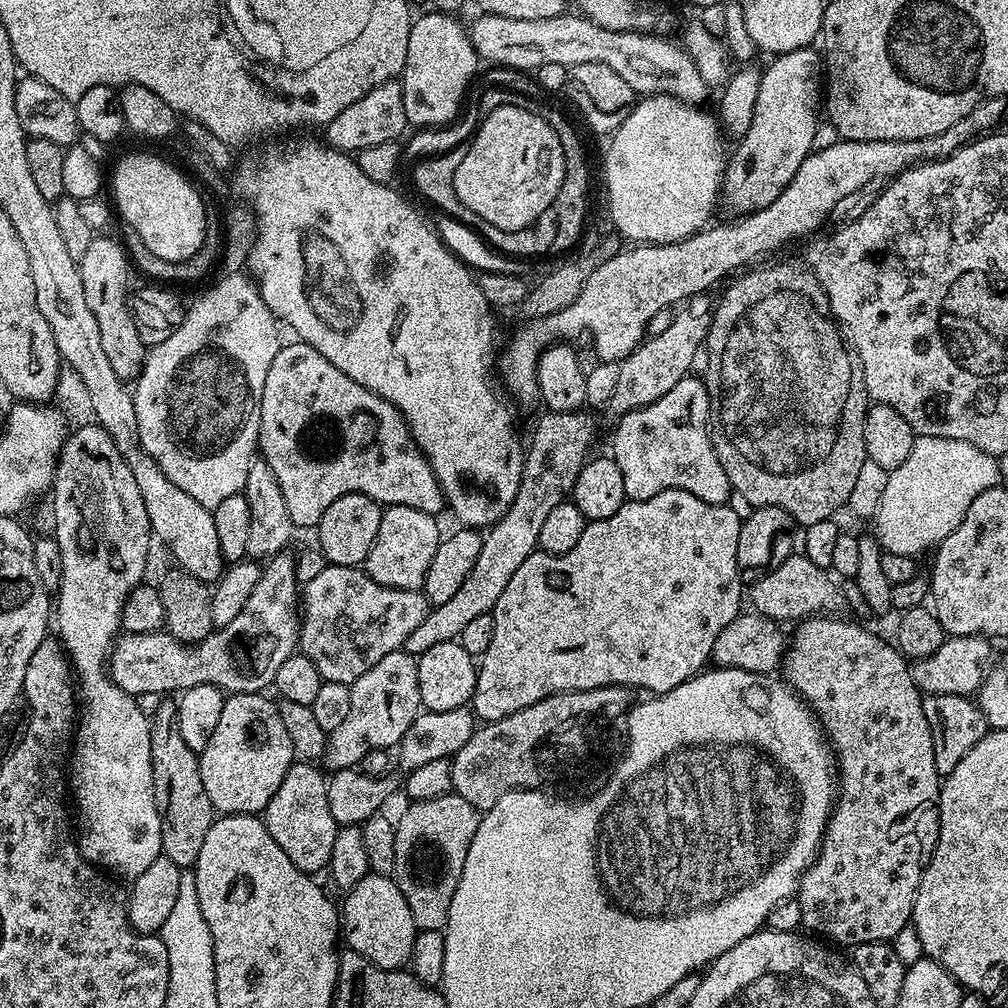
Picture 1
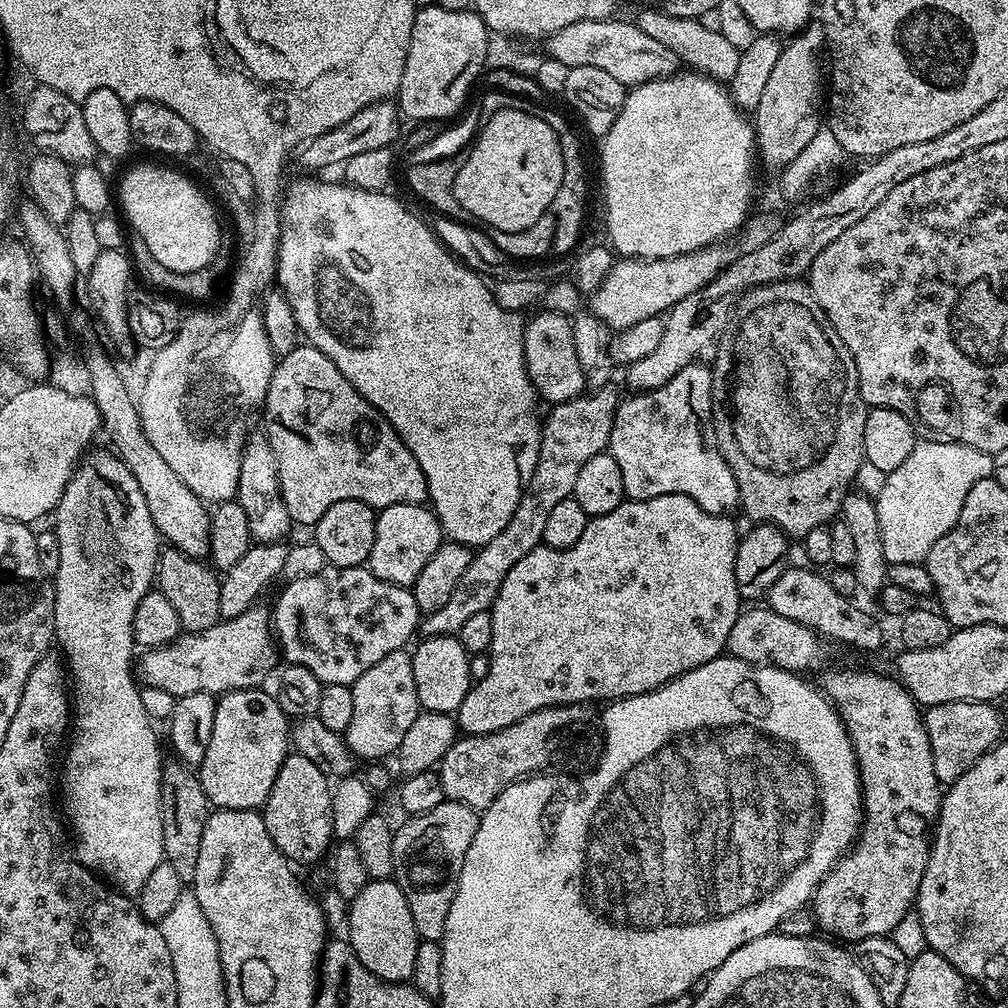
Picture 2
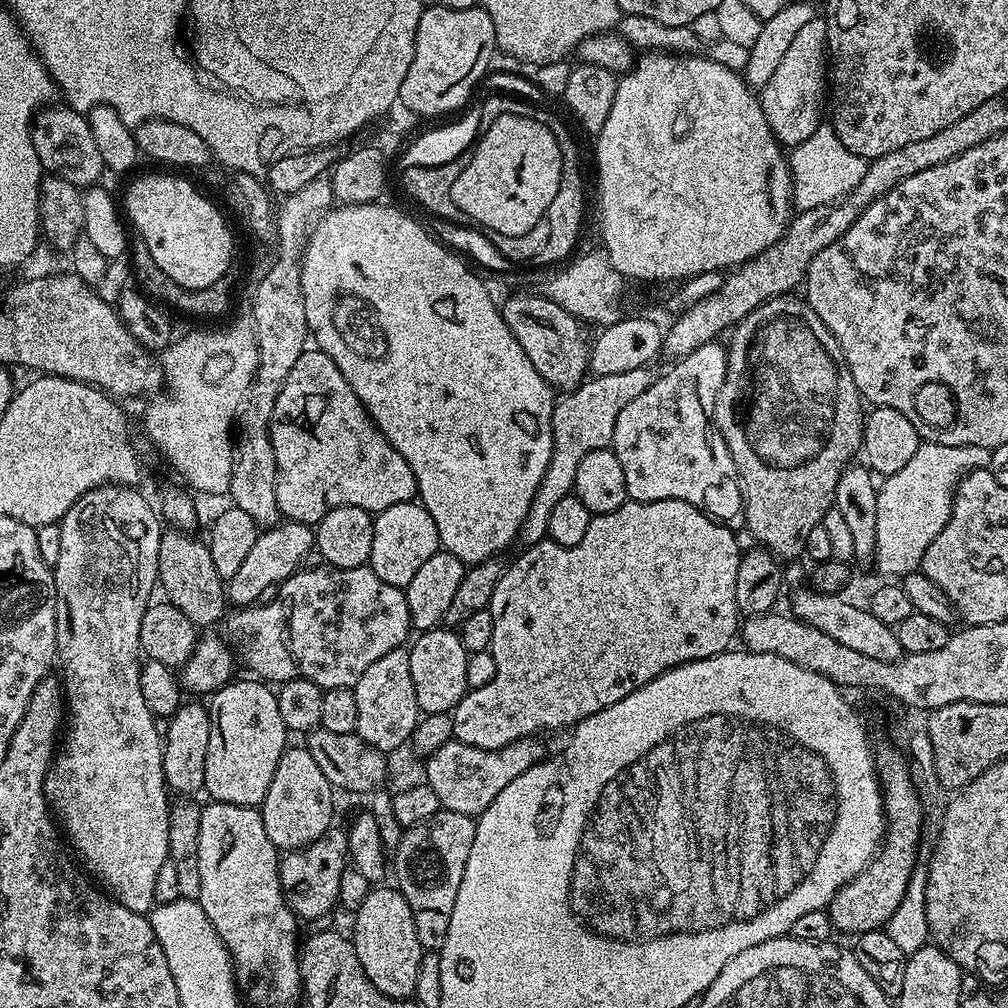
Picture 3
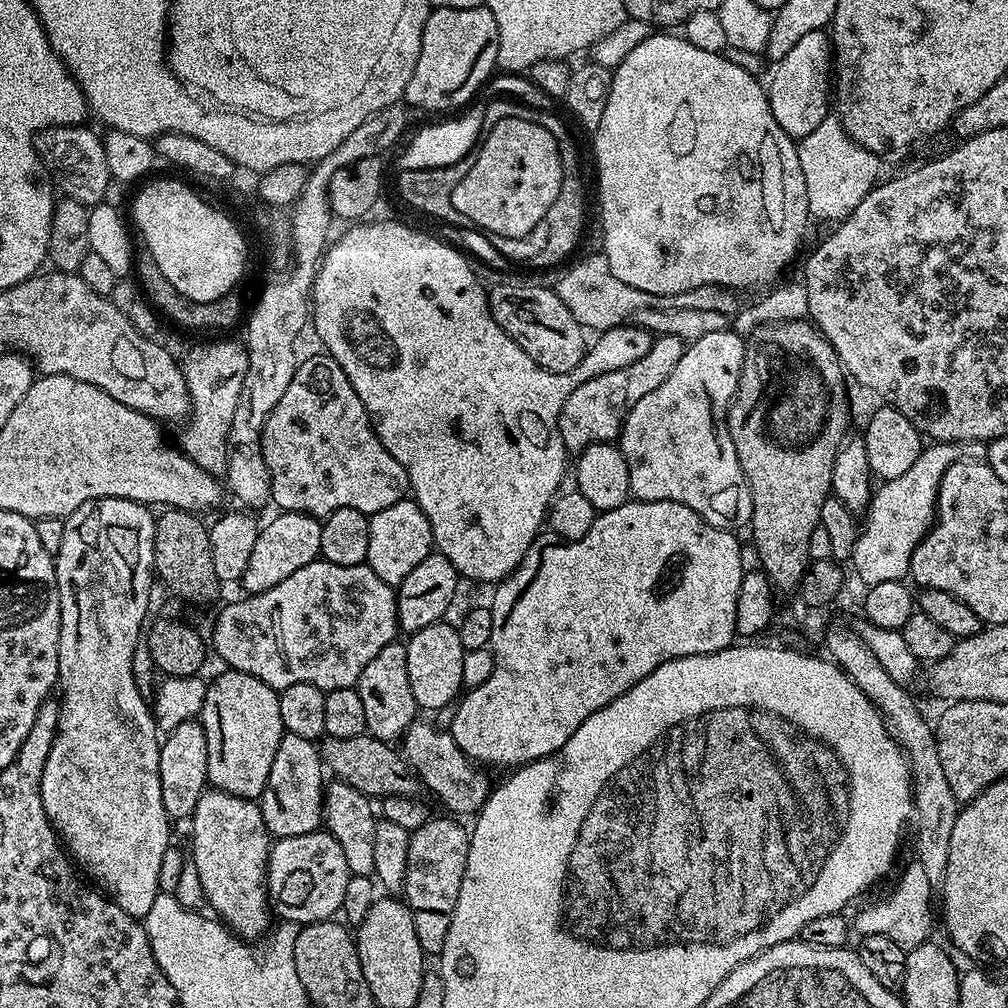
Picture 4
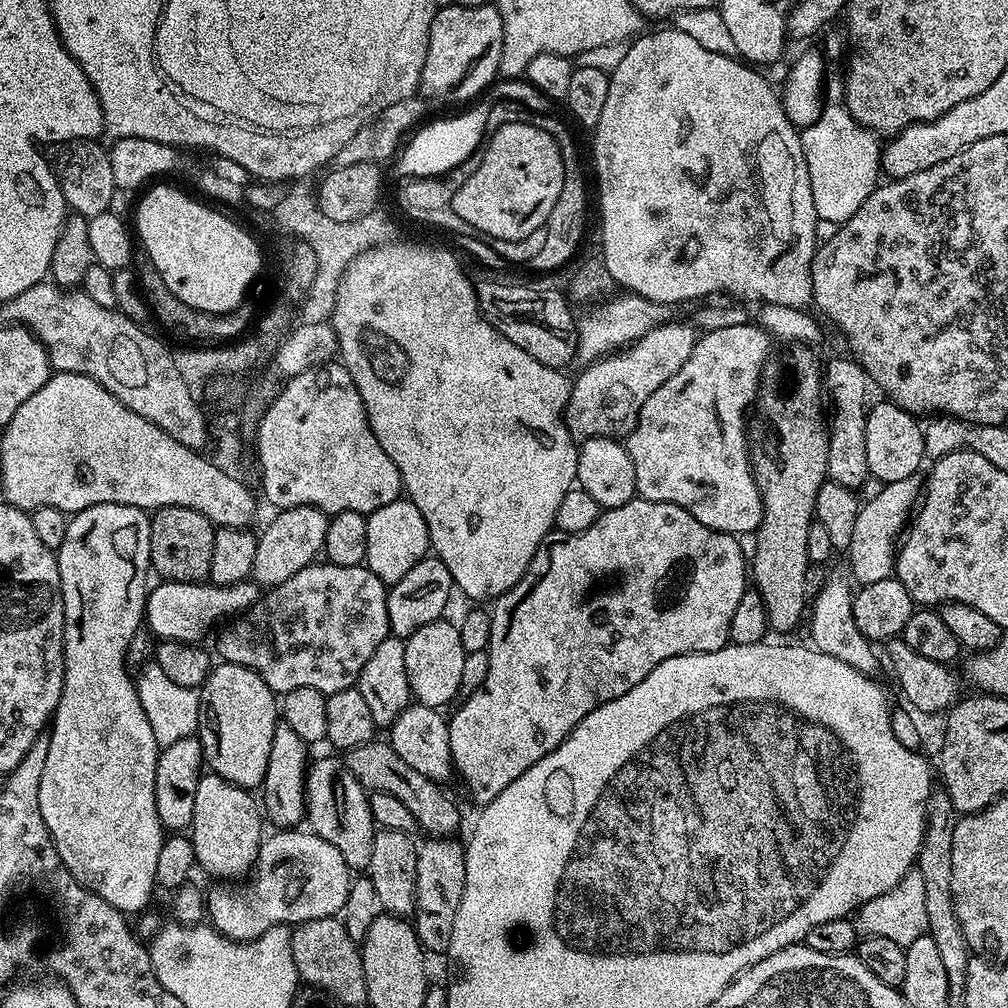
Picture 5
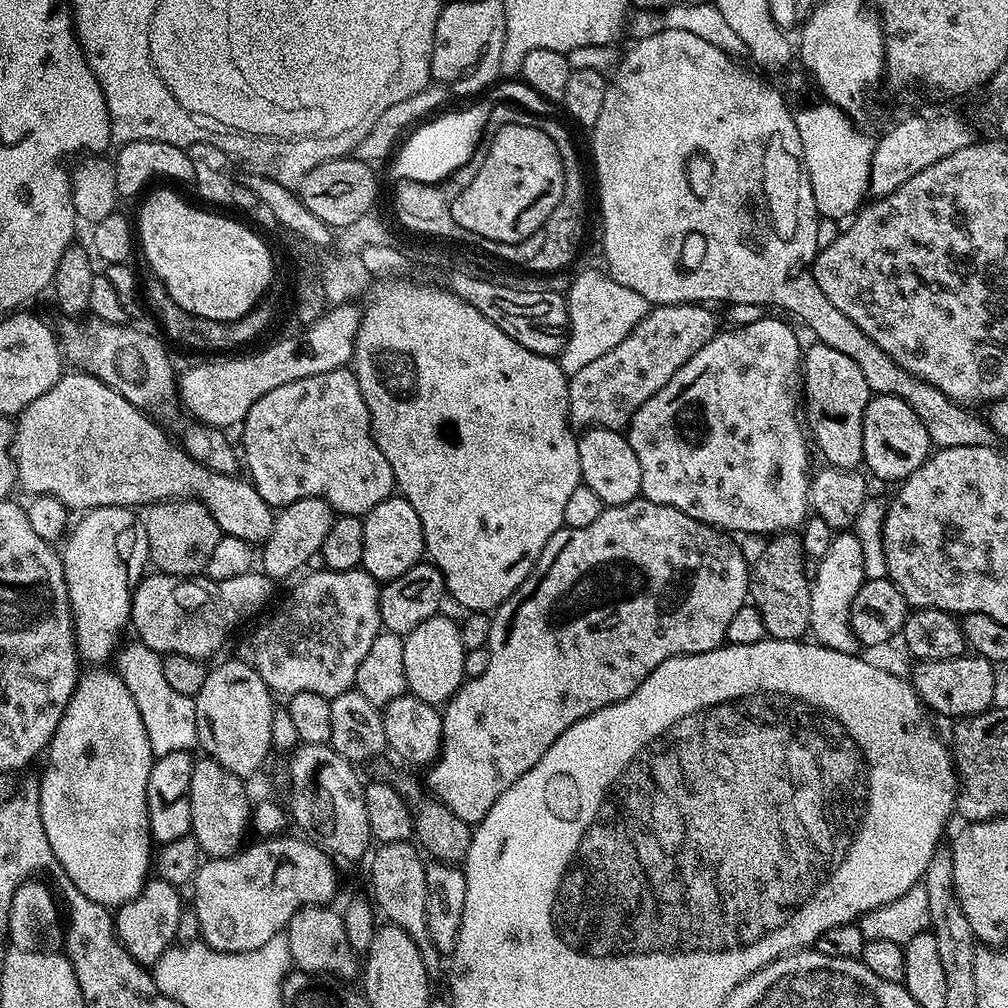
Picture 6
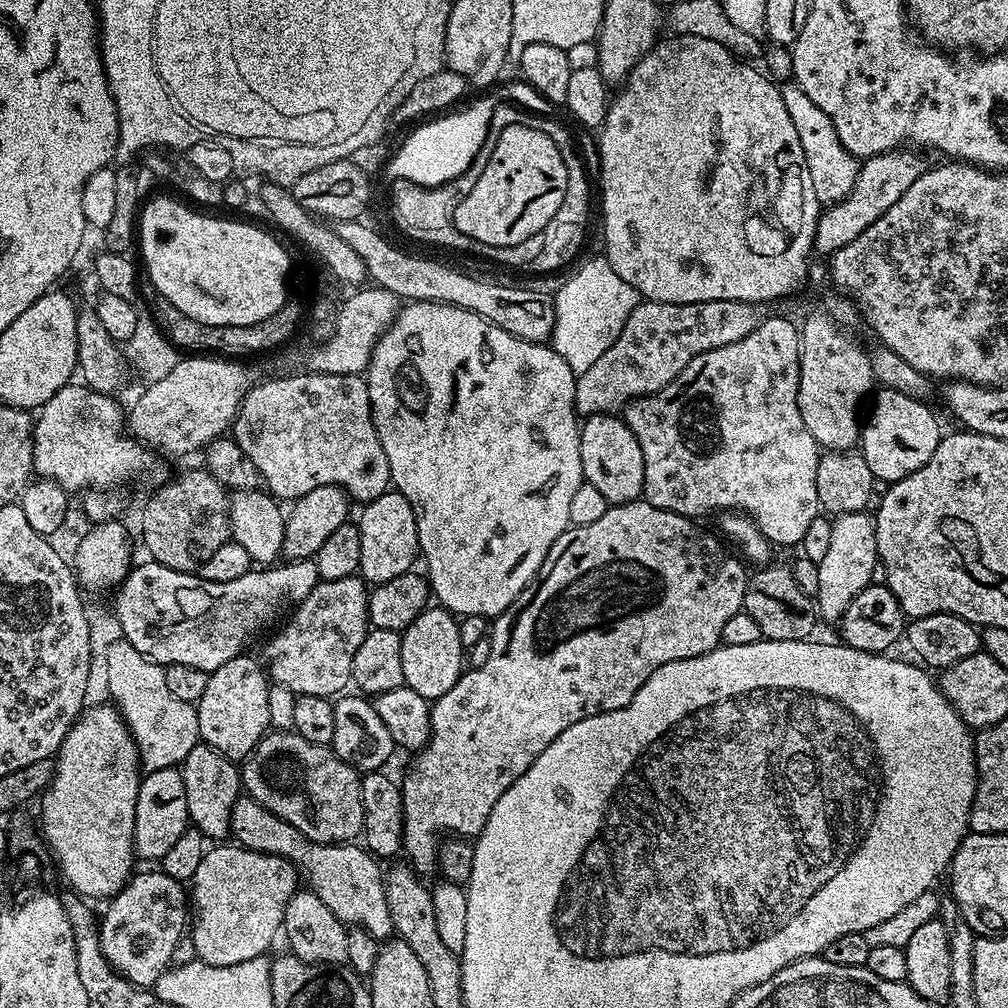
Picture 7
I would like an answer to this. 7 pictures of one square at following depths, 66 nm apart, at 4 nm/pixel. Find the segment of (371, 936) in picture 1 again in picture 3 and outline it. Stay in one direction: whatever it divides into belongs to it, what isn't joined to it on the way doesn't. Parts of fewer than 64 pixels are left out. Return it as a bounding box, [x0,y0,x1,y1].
[350,886,426,1000]

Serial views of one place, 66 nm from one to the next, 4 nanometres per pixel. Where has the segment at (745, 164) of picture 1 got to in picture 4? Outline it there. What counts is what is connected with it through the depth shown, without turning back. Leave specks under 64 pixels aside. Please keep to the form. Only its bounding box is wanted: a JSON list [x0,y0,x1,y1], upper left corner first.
[767,29,832,139]

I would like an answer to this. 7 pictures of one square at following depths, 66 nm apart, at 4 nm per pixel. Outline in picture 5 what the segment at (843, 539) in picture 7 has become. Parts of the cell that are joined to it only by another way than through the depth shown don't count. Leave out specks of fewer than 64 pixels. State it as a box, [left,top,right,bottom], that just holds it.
[810,572,876,677]

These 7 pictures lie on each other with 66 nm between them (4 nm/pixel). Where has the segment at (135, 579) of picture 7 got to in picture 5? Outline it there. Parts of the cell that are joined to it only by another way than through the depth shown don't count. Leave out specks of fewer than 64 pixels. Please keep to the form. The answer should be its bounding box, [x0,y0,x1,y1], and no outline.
[145,580,260,643]

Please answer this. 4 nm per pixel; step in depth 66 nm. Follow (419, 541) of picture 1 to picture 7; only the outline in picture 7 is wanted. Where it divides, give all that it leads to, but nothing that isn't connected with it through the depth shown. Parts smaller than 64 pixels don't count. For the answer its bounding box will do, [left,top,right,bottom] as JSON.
[358,490,420,585]

